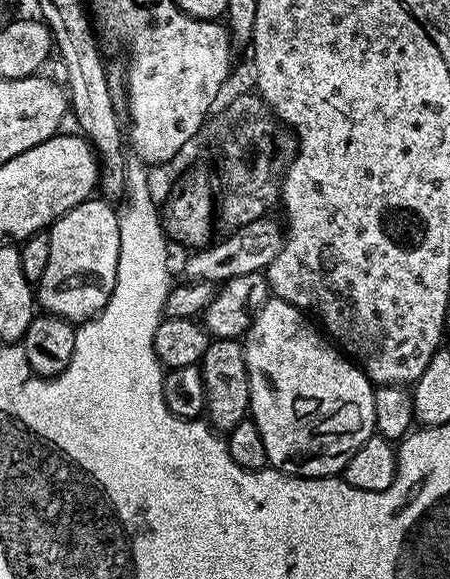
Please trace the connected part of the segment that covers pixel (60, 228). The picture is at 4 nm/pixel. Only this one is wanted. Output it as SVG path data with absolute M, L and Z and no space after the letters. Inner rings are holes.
M104 197L88 198L86 202L80 202L75 208L71 208L58 222L49 227L47 233L51 253L47 255L47 268L43 271L43 276L35 284L35 302L44 313L80 324L93 319L109 303L119 268L119 220L118 211L112 210L108 205L112 206Z

